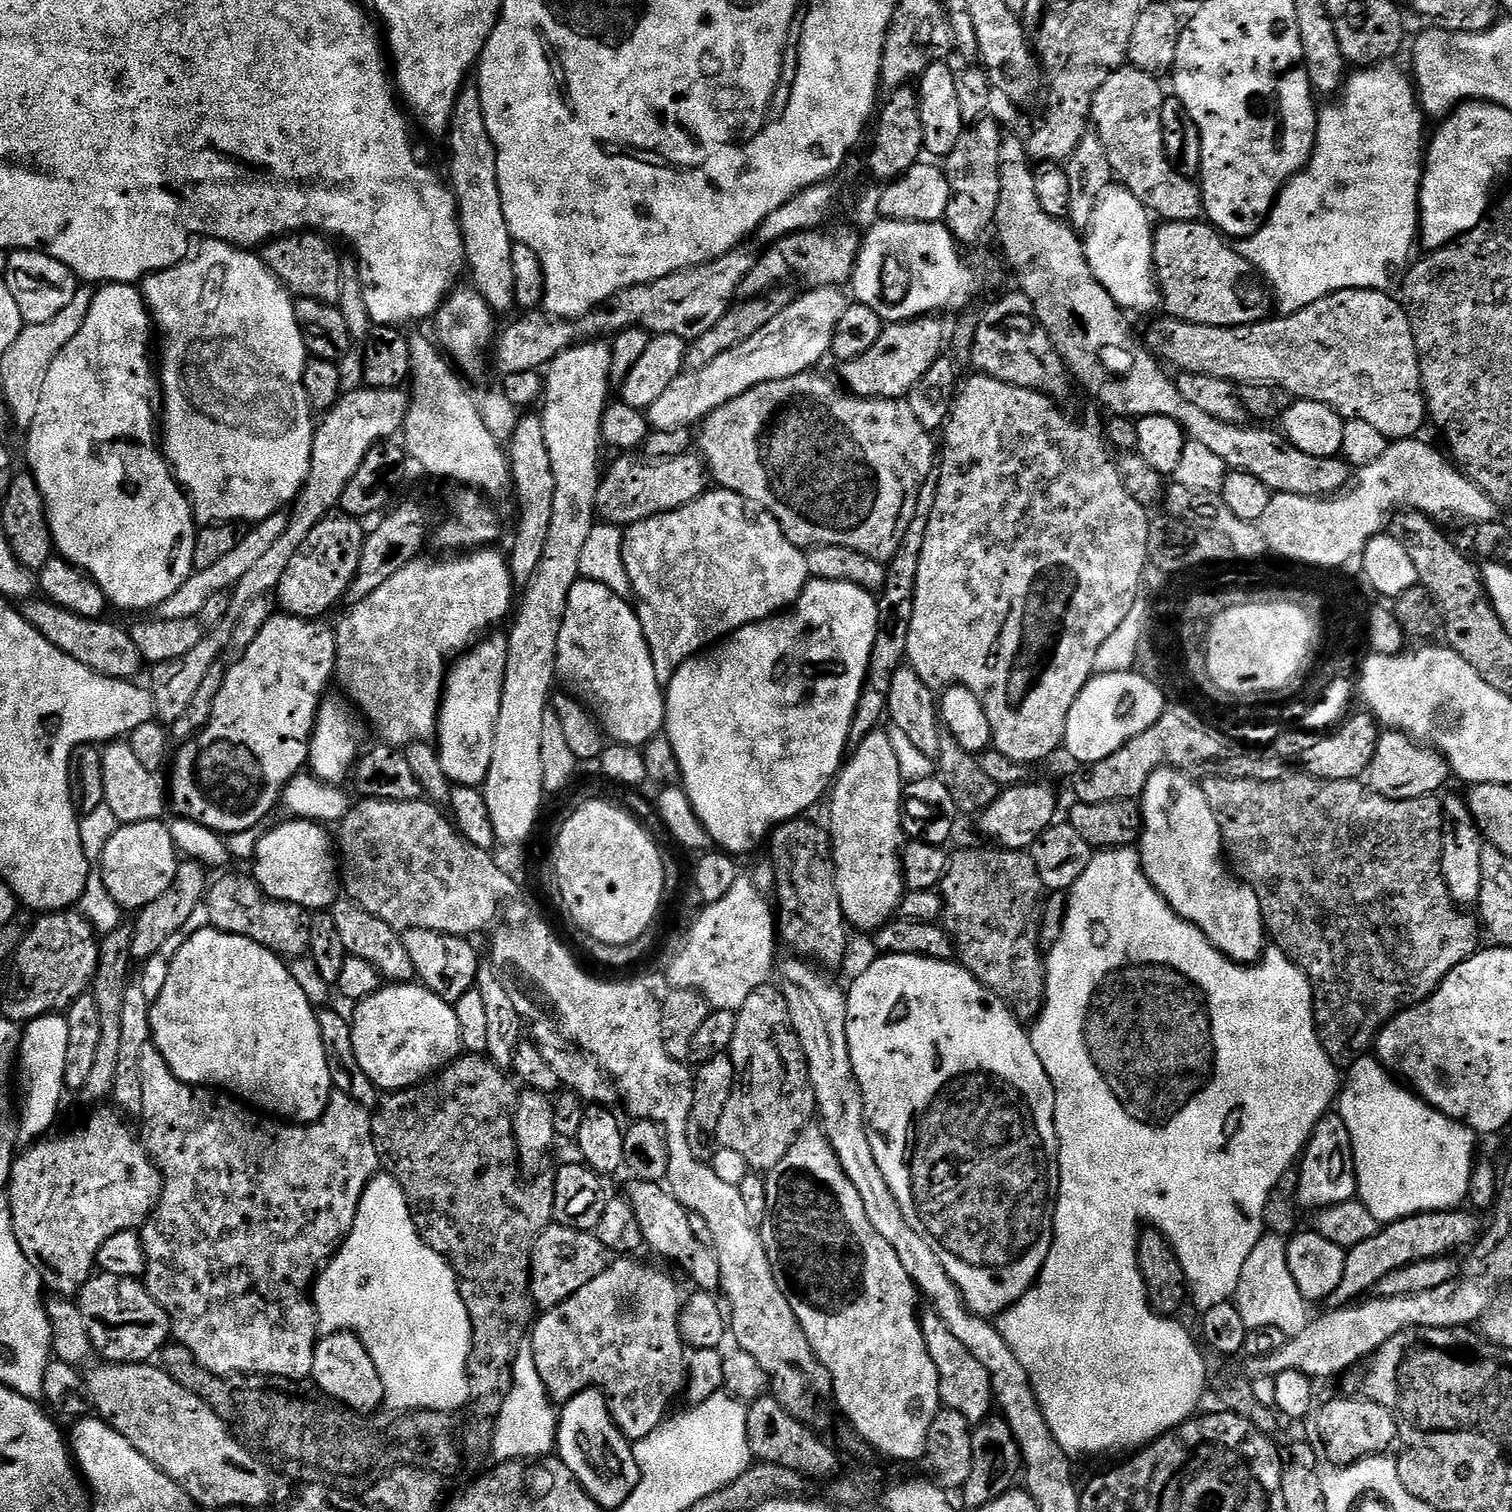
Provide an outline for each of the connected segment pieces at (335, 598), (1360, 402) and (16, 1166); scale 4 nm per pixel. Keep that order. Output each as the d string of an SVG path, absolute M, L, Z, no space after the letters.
M337 510L310 530L310 538L306 538L294 558L290 558L290 566L286 566L286 574L282 574L282 582L274 593L287 615L314 620L323 617L323 612L330 611L339 600L347 597L348 587L356 576L358 562L362 558L366 528L360 524L363 523L357 517Z
M1373 288L1342 290L1306 306L1293 316L1238 328L1198 326L1168 318L1161 328L1149 334L1146 344L1161 361L1169 360L1181 373L1213 376L1228 380L1233 386L1267 386L1281 393L1289 392L1296 400L1313 400L1330 406L1345 421L1370 422L1370 426L1382 430L1389 441L1410 440L1421 435L1424 420L1426 424L1426 401L1410 318L1403 303L1394 297L1387 292L1375 292Z
M108 1108L90 1117L73 1136L41 1139L12 1161L12 1177L8 1180L6 1195L12 1207L16 1241L22 1246L22 1254L26 1254L30 1266L38 1270L47 1291L58 1296L72 1298L79 1293L93 1275L96 1255L108 1239L123 1231L143 1229L164 1189L160 1171L141 1137L132 1133L128 1125L131 1123L119 1111Z

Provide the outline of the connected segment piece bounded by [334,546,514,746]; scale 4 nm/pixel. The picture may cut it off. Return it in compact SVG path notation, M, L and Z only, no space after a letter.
M485 546L467 554L449 555L452 556L449 560L436 560L433 564L423 564L423 559L414 559L398 570L390 582L374 590L370 598L351 605L347 609L348 616L341 618L340 625L335 625L335 679L338 684L340 680L344 687L343 695L355 705L359 715L376 727L383 743L407 746L419 740L431 741L438 732L440 705L450 671L450 660L444 656L459 657L473 647L482 634L492 630L487 628L509 619L514 608L512 572L505 553L496 550L495 547Z

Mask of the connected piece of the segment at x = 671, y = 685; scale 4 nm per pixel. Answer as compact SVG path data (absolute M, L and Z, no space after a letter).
M809 579L807 586L804 588L803 594L796 599L796 603L792 605L790 610L785 610L777 615L769 616L766 620L759 620L753 624L742 626L731 636L719 641L715 646L709 647L707 650L691 656L684 664L680 665L680 669L672 676L672 680L666 685L666 703L664 705L664 728L668 741L674 746L674 754L678 758L678 766L680 767L680 780L685 792L688 793L690 802L694 806L694 810L698 814L698 818L702 822L702 826L708 831L708 839L717 849L723 850L729 854L737 854L736 852L752 852L760 843L765 843L766 837L775 829L776 825L783 824L786 820L794 820L805 815L807 808L812 808L820 799L825 799L826 793L829 791L830 785L833 783L834 777L841 771L842 761L845 759L846 751L849 747L848 735L850 734L850 726L854 718L854 710L858 706L858 698L860 691L864 685L864 679L868 673L868 663L870 662L870 650L874 650L874 638L878 634L878 600L873 593L866 591L865 588L854 586L850 582L830 582L829 580Z

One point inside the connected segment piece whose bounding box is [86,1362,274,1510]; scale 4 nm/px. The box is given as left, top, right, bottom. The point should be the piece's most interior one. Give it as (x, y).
(163, 1421)

